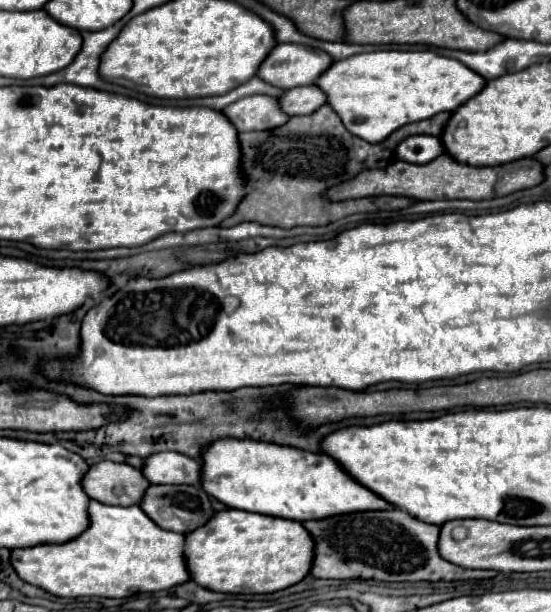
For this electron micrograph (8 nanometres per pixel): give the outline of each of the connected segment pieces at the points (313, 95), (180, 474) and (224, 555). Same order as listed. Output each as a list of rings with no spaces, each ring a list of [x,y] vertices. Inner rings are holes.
[[[307,85],[307,87],[289,89],[279,99],[279,103],[287,115],[309,115],[317,111],[317,107],[327,103],[327,95],[317,85]]]
[[[157,453],[145,459],[141,473],[149,483],[199,483],[199,461],[181,453]]]
[[[225,509],[185,535],[183,555],[191,581],[209,591],[273,593],[299,583],[309,573],[309,551],[313,543],[299,521]]]

